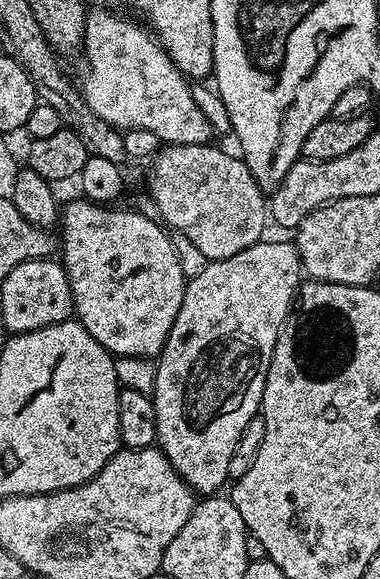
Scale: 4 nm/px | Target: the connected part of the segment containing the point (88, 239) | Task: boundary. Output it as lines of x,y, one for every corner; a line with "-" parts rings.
87,199
79,200
72,202
67,209
65,206
60,213
60,249
66,252
61,254
60,260
72,287
76,319
86,328
88,335
92,335
92,339
96,339
96,343
100,343
115,358
157,358
168,339
172,323
176,323
188,280
181,270
171,234
154,217
155,222
130,209
112,209
116,207
95,204

